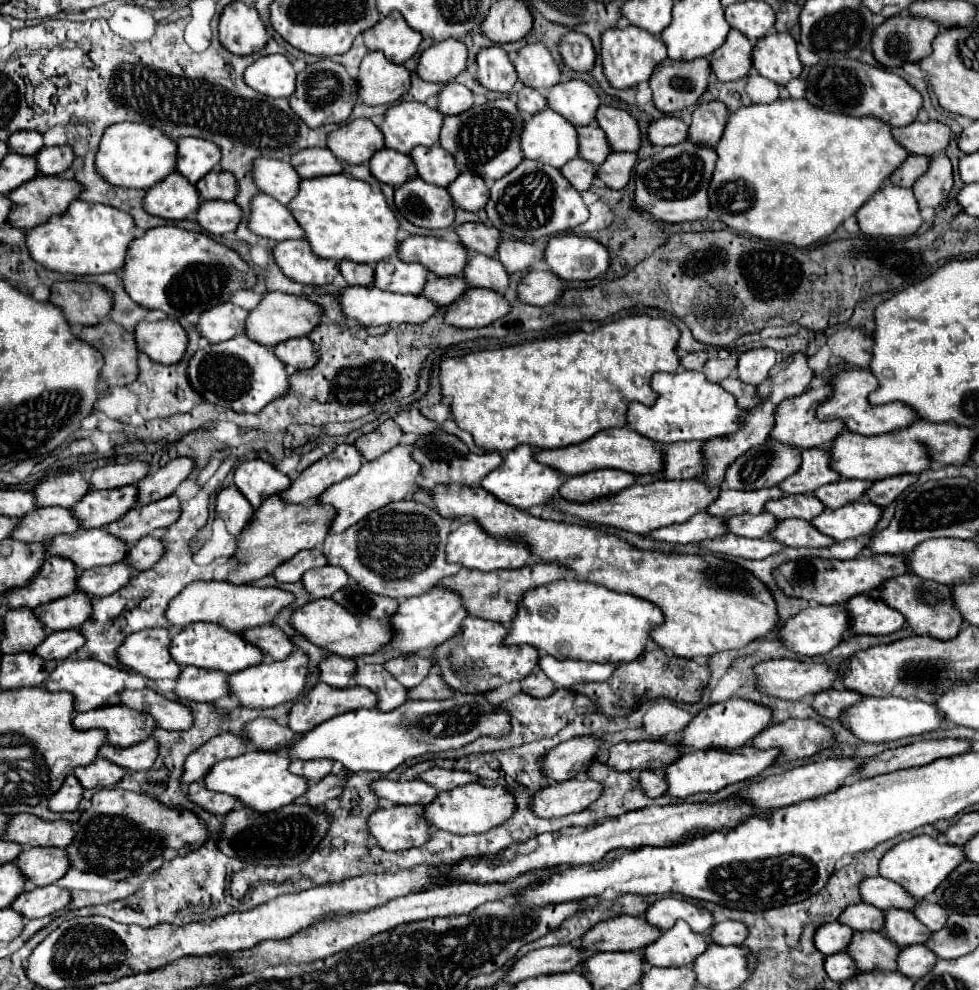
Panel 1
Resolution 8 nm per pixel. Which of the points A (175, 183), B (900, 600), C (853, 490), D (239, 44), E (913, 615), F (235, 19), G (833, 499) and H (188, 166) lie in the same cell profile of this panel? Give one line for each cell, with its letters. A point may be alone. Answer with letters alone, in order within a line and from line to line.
A
B E
C G
D F
H

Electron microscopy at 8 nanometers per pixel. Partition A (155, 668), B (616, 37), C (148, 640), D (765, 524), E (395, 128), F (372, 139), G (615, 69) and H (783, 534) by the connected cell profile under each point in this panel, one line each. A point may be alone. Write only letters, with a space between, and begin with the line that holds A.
A C
B G
D
E
F
H

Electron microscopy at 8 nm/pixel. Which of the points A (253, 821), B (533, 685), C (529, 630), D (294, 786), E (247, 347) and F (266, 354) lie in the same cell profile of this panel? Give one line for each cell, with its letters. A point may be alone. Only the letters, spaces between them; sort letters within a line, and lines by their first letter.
A
B
C
D
E F

